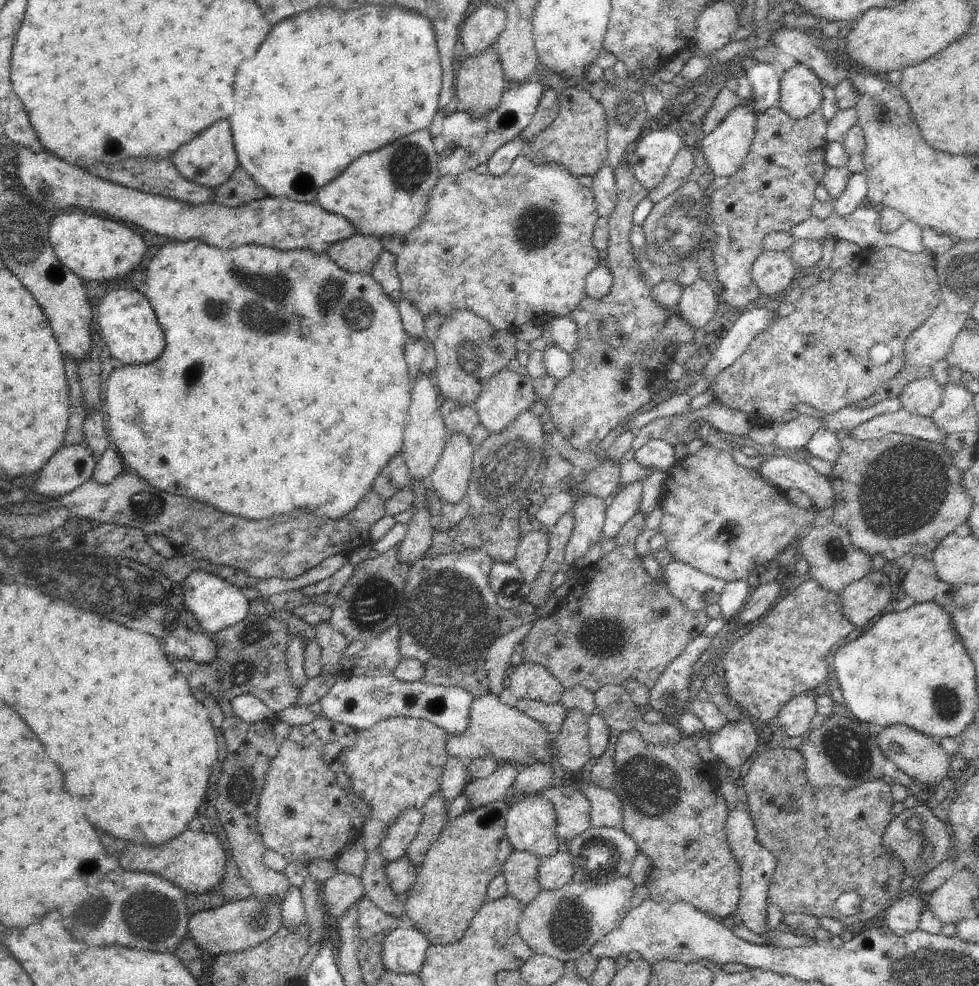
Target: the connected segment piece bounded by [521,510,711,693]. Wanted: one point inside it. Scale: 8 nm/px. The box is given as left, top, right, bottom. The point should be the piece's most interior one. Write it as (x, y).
(617, 624)

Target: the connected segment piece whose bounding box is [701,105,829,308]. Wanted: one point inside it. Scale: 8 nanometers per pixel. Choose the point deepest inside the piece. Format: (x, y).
(774, 191)

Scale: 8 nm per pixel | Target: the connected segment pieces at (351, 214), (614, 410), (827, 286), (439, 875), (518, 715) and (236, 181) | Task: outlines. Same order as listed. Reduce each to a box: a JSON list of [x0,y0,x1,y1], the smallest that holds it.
[[316,129,441,240],[545,160,695,452],[712,246,942,426],[405,799,513,945],[449,692,558,772],[214,166,267,207]]

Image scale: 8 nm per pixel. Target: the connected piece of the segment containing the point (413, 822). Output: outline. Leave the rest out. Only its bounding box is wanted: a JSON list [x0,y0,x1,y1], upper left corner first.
[380,807,423,863]

